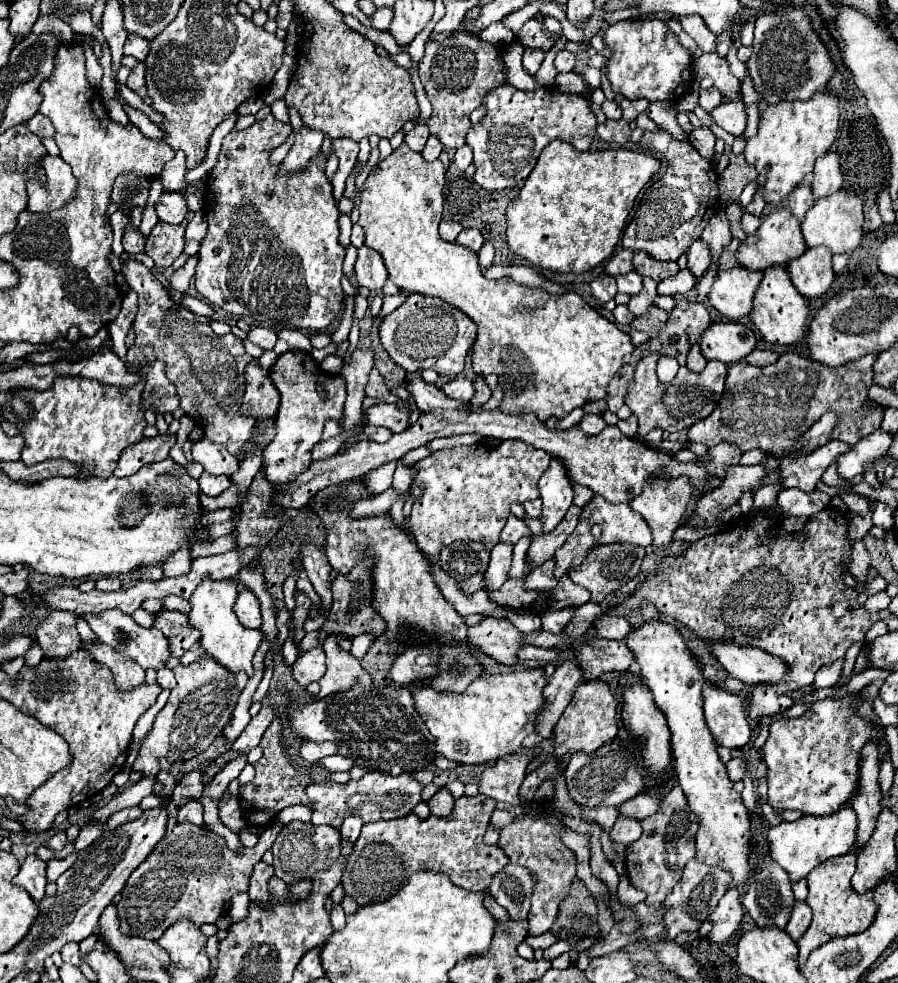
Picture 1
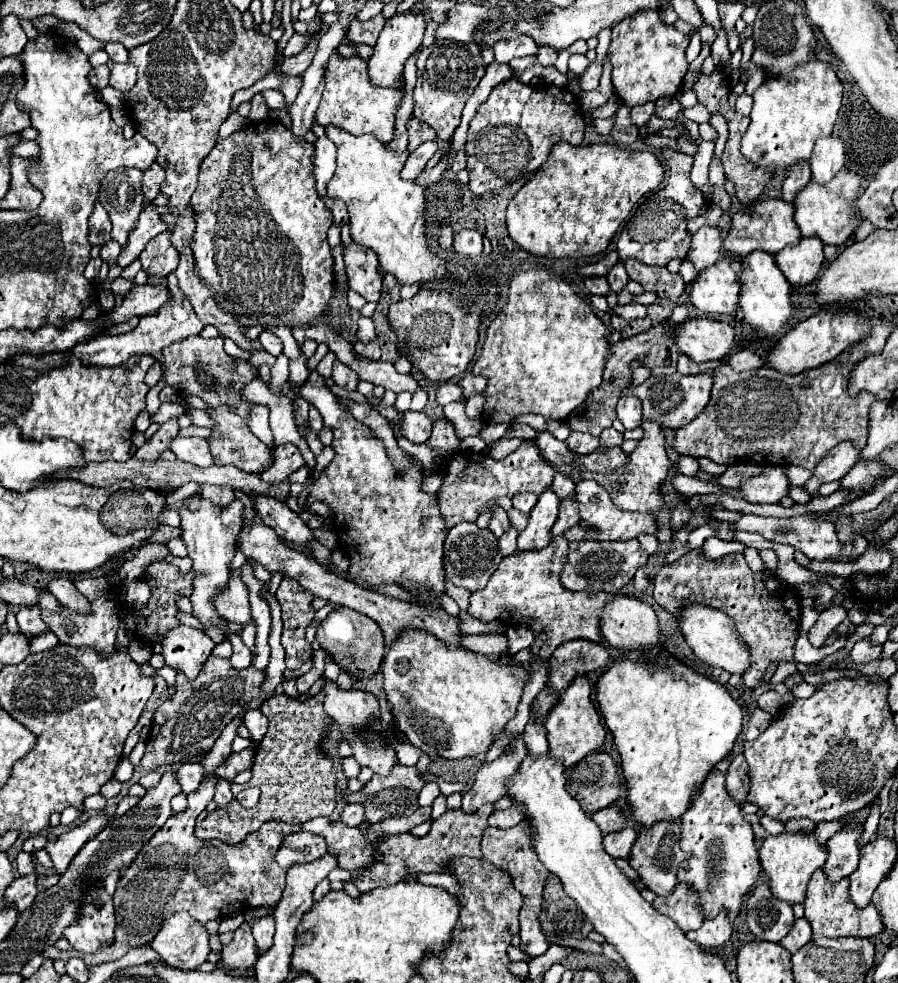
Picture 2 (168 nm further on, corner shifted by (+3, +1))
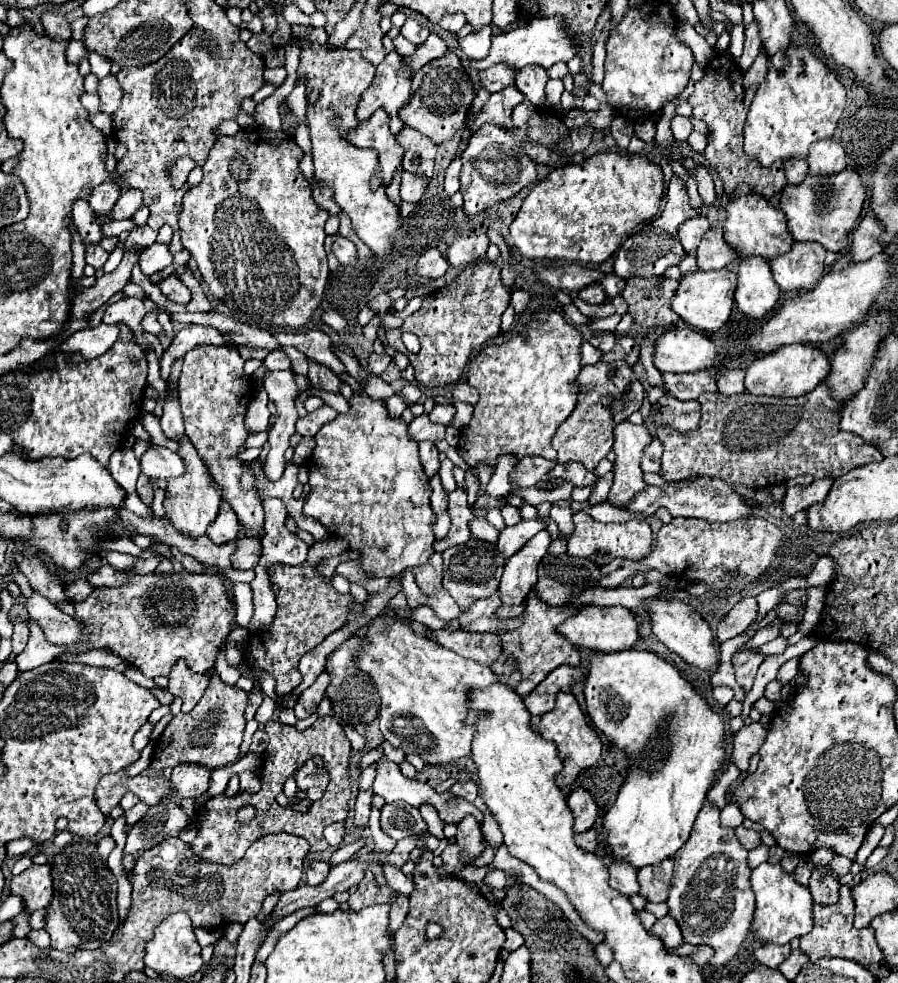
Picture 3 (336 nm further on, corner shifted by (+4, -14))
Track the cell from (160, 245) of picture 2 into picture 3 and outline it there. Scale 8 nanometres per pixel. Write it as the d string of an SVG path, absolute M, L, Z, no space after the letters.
M168 275L166 279L158 281L156 287L170 299L176 303L188 303L190 301L190 289L180 281L178 275Z

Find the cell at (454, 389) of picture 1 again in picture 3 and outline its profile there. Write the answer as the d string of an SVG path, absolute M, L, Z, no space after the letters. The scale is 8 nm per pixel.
M444 403L444 405L436 405L434 411L430 413L430 421L432 421L432 423L448 425L448 423L454 419L454 413L456 413L454 405L448 405L448 403Z

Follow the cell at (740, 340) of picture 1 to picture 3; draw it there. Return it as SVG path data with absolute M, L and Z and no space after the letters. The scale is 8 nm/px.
M672 327L656 341L654 365L662 373L694 373L712 367L714 361L714 343L694 327Z

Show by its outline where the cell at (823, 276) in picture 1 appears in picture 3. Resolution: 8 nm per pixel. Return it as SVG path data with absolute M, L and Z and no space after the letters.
M796 241L786 255L770 261L772 277L784 293L810 291L824 273L826 249L820 243Z

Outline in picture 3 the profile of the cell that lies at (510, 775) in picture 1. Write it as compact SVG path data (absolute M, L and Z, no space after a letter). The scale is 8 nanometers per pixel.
M468 815L466 819L462 819L462 823L458 823L456 841L464 849L462 859L472 863L484 851L484 847L480 843L482 841L482 825L472 815Z

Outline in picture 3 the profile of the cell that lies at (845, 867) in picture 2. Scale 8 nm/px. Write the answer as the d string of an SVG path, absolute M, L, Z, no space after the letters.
M826 865L814 869L808 887L812 891L812 899L820 905L832 905L838 901L840 881L838 881L838 875L834 875Z

